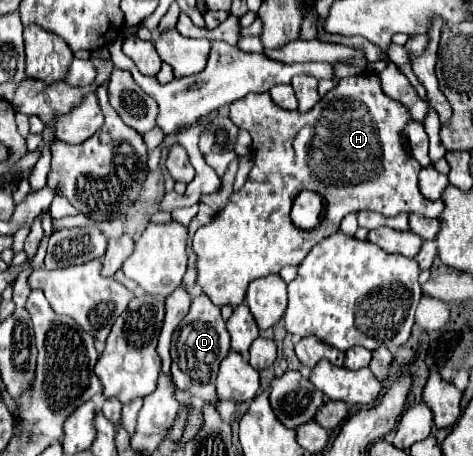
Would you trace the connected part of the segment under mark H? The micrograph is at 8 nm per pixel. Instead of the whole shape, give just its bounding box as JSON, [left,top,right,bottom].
[193,73,443,307]

